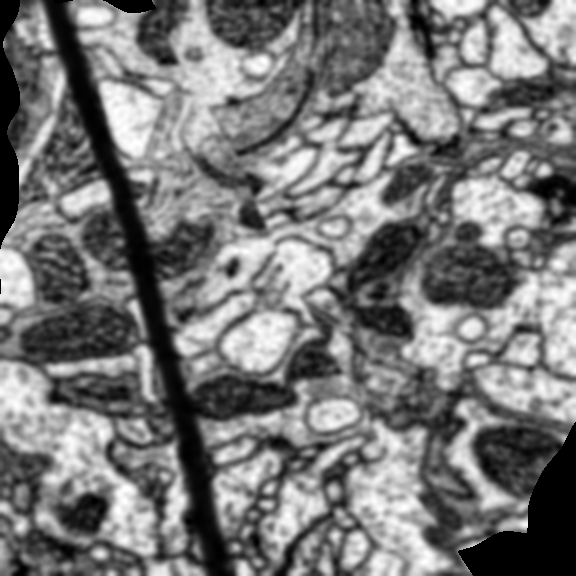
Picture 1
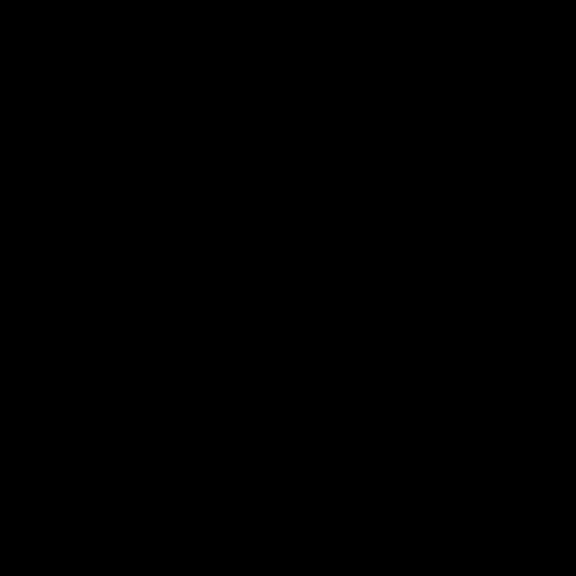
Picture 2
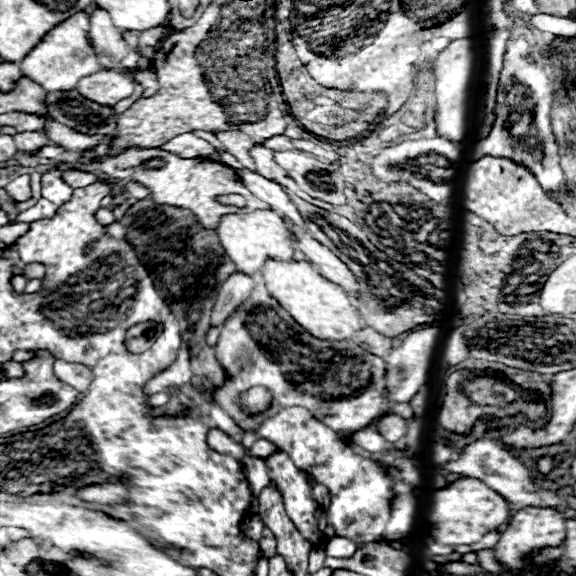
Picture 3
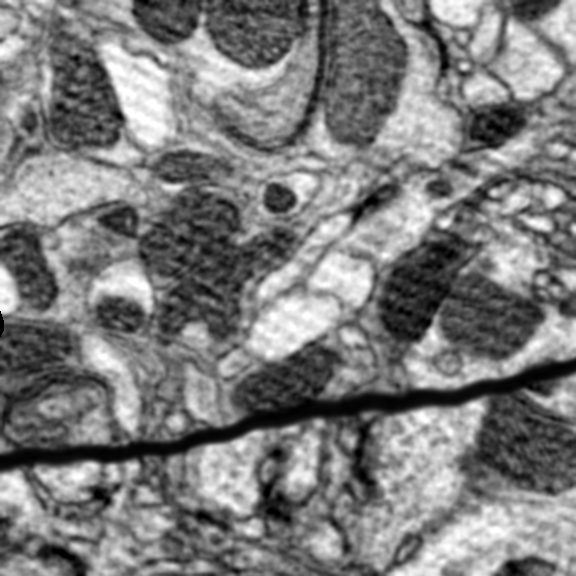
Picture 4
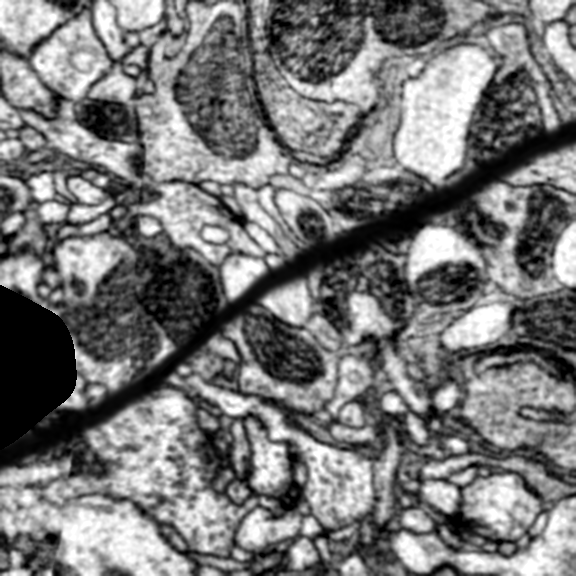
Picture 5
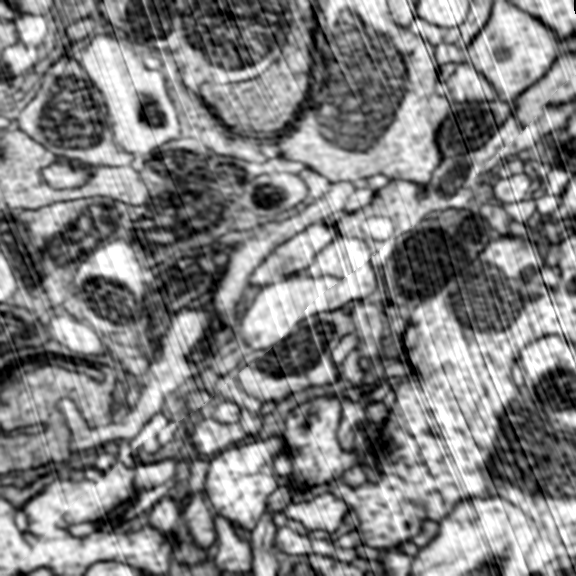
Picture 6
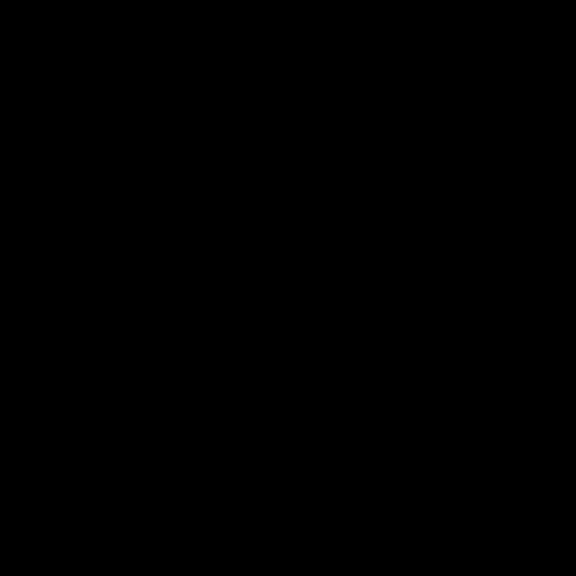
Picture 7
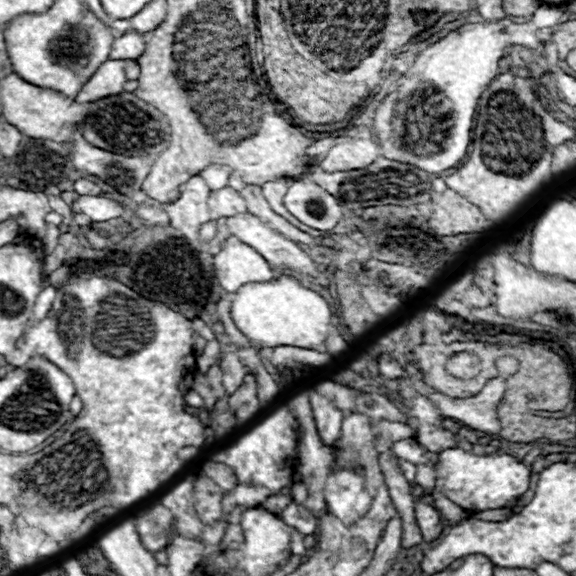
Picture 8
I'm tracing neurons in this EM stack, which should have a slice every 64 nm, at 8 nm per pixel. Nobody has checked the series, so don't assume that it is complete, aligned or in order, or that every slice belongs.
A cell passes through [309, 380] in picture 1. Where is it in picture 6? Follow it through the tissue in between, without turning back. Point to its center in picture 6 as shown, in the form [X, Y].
[289, 360]

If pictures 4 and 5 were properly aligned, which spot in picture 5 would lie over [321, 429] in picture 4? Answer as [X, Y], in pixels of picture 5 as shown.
[249, 438]

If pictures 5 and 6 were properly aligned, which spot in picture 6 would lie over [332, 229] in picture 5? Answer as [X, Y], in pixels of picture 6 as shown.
[245, 194]

